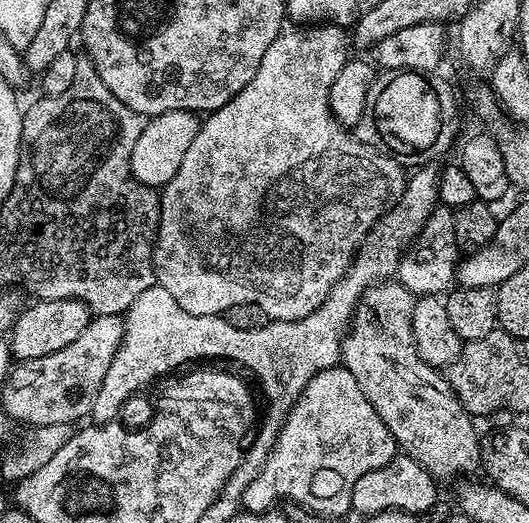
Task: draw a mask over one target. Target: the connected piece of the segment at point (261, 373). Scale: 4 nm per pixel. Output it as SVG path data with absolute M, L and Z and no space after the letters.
M435 165L415 167L407 175L402 196L376 221L374 228L370 228L343 278L338 280L338 284L334 284L334 288L330 288L330 292L322 300L322 304L314 308L314 312L302 316L300 320L269 320L262 328L249 330L233 328L226 324L223 316L198 316L194 312L186 312L186 308L182 308L182 304L178 304L178 300L174 300L174 296L170 296L170 292L166 292L166 288L159 284L146 288L146 292L142 292L142 296L138 296L138 300L134 300L134 304L130 304L130 308L122 315L124 335L118 352L114 352L114 358L106 368L106 378L102 380L102 386L94 396L91 421L103 424L119 419L124 401L135 390L142 389L147 382L152 382L187 362L196 362L199 358L225 358L228 362L245 366L260 381L264 398L268 401L268 411L262 414L264 427L255 431L254 437L247 443L246 456L232 473L230 491L232 490L232 498L238 500L242 492L246 492L250 480L254 480L254 476L262 472L262 464L266 464L278 440L278 432L306 384L318 372L340 362L340 343L348 332L352 314L356 311L361 296L368 291L369 286L375 286L377 282L391 279L395 275L405 250L422 232L430 212L434 212L440 202L439 183L440 170Z

